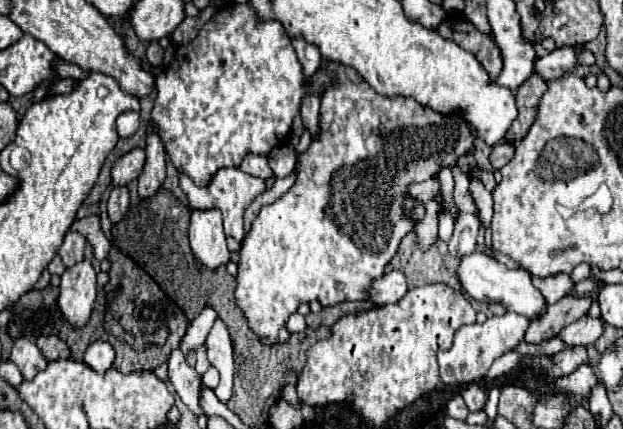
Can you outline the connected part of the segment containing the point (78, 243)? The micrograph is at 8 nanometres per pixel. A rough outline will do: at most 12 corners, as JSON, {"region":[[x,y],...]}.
{"region":[[69,231],[61,249],[63,265],[83,259],[85,237]]}

